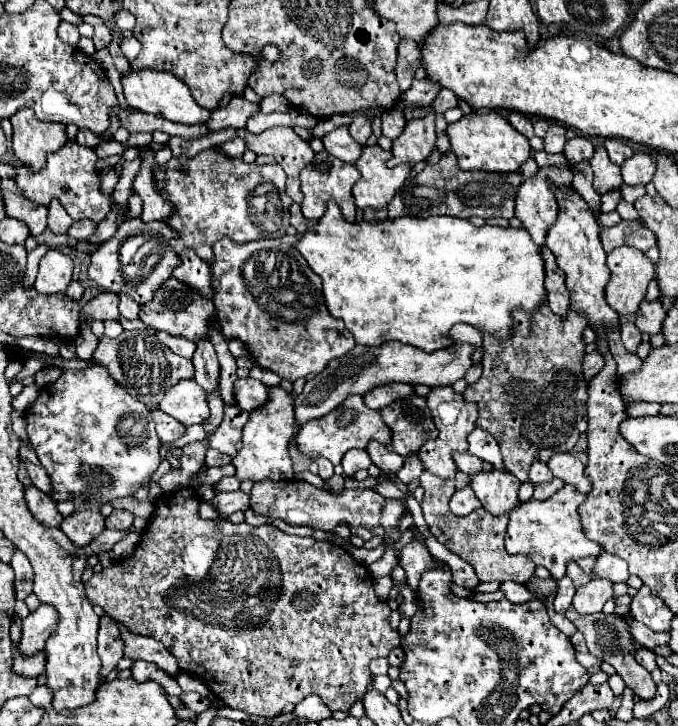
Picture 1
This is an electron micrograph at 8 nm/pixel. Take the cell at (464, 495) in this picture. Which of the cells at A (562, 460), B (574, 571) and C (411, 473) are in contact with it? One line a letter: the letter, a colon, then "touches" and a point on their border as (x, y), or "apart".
A: apart
B: apart
C: apart

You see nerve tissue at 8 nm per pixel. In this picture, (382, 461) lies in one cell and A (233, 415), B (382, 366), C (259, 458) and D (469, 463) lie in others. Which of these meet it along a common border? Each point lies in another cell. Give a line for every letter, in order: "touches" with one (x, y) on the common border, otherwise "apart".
A: apart
B: apart
C: apart
D: apart

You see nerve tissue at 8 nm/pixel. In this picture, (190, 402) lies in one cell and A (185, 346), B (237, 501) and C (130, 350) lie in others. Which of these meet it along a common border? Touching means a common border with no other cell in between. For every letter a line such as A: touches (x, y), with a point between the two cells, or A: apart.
A: apart
B: apart
C: touches (171, 387)

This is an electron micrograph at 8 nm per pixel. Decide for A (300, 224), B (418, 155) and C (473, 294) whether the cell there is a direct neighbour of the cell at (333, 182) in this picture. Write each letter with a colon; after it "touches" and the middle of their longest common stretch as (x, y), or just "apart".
A: touches (303, 215)
B: apart
C: touches (340, 212)

